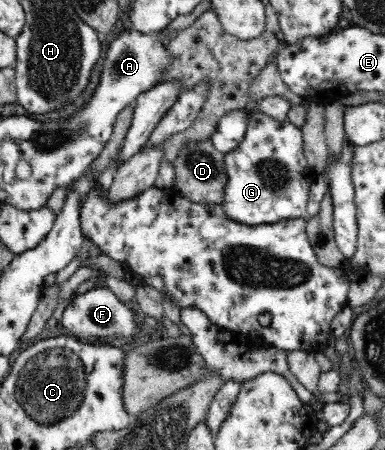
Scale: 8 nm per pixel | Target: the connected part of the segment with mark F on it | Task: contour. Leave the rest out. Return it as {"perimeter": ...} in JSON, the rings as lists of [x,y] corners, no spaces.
{"perimeter":[[[94,287],[86,293],[76,295],[64,308],[62,315],[62,326],[65,335],[74,335],[80,341],[94,344],[100,337],[108,338],[117,336],[118,339],[130,337],[138,330],[132,311],[126,307],[125,302],[120,300],[117,295],[104,287]]]}

